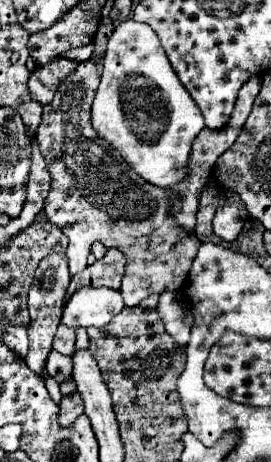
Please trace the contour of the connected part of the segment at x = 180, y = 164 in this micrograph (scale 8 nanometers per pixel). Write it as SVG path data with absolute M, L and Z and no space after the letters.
M120 21L108 39L104 73L92 103L92 125L98 137L116 147L142 179L164 189L186 177L192 141L204 127L198 105L170 67L158 35L146 23Z

